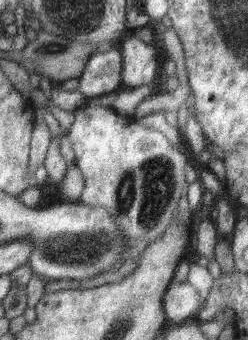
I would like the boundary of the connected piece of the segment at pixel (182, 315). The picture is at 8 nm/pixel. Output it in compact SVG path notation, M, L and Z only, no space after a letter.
M174 278L167 294L167 313L171 324L193 321L202 308L202 296L192 282Z

